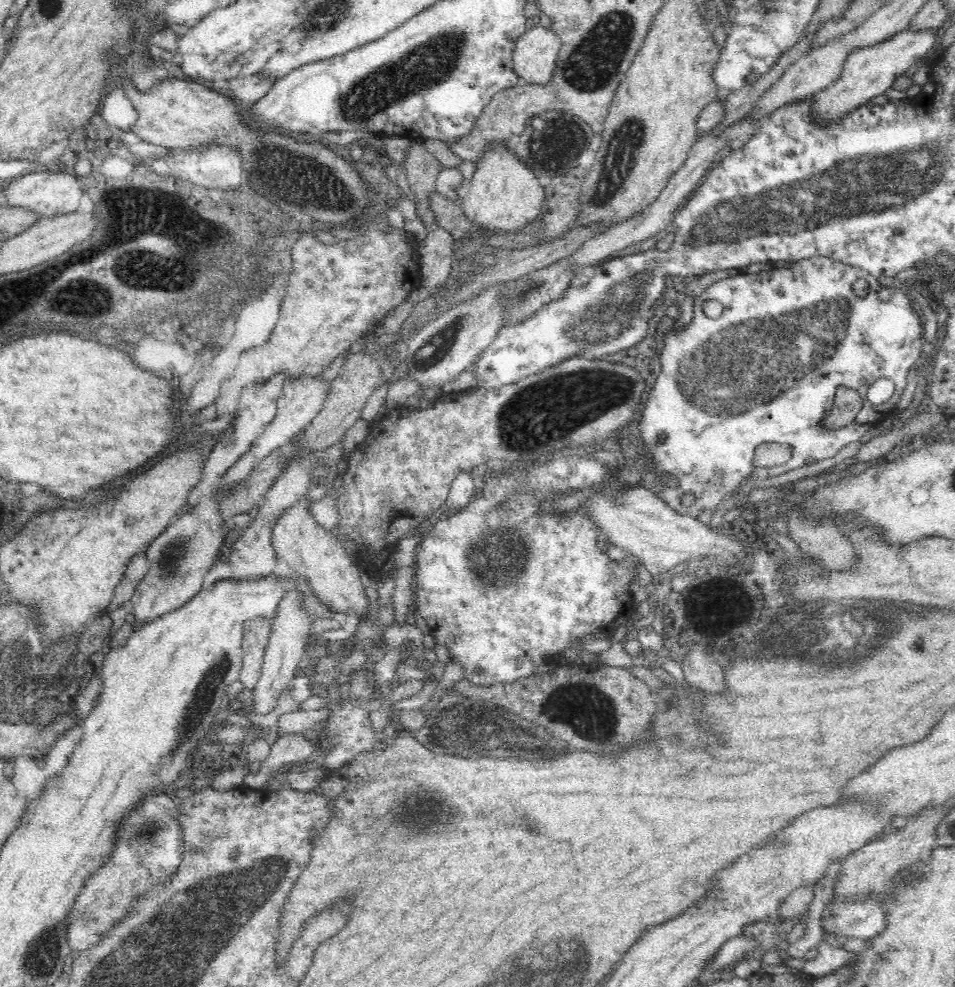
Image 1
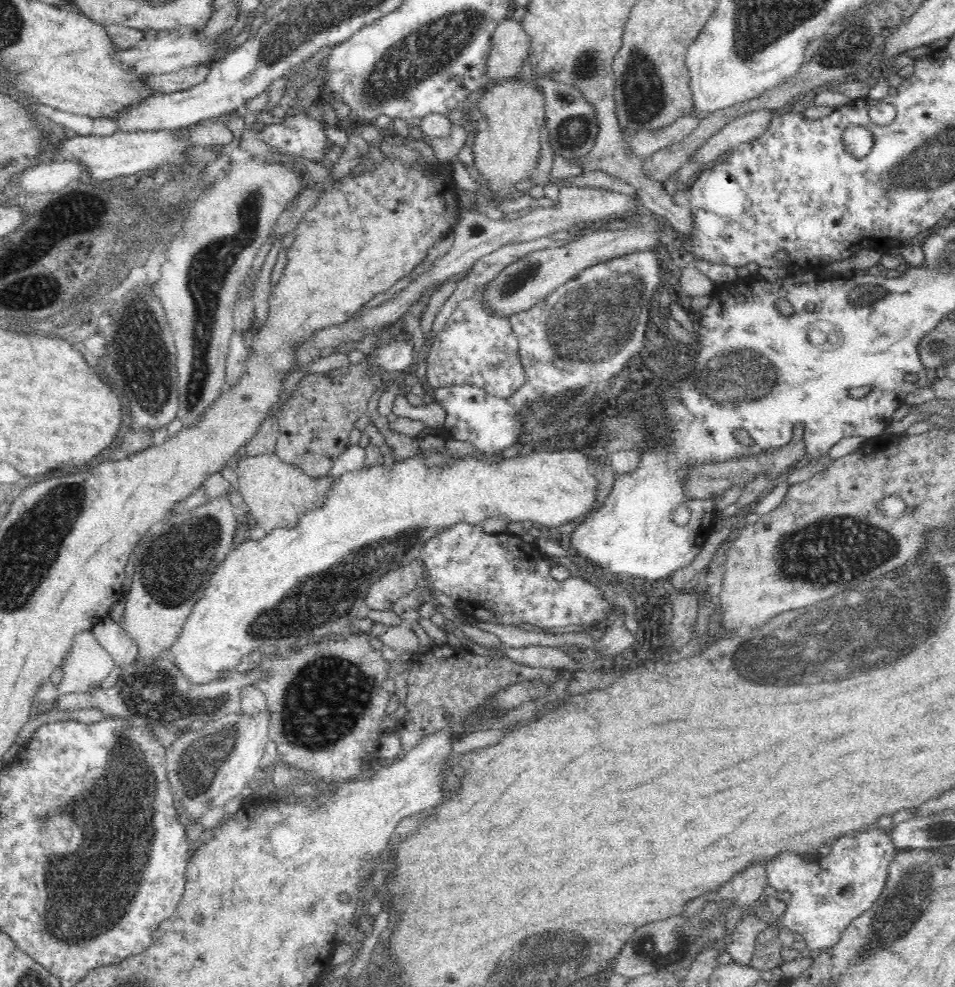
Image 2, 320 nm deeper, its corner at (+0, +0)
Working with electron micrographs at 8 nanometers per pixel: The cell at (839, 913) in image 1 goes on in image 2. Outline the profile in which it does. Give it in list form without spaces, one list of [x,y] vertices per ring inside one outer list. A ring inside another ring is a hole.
[[[878,826],[840,836],[830,846],[830,853],[823,856],[822,861],[819,862],[806,862],[802,853],[794,851],[779,852],[766,862],[769,886],[792,895],[791,900],[787,903],[787,910],[782,918],[776,921],[776,926],[802,935],[809,950],[824,951],[838,944],[843,930],[854,919],[864,915],[864,912],[867,912],[876,903],[876,900],[879,900],[888,881],[890,862],[894,860],[897,852],[892,843],[891,833],[886,833],[883,828]]]

